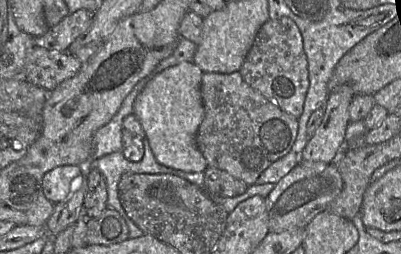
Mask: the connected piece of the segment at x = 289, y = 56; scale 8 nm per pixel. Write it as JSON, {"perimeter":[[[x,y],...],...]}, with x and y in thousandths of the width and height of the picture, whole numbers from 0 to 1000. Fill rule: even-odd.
{"perimeter":[[[718,71],[666,79],[596,276],[608,319],[711,445],[743,469],[771,343],[768,248],[756,157],[738,91]]]}

